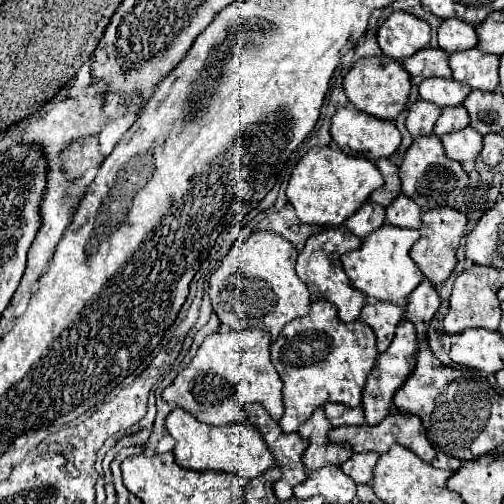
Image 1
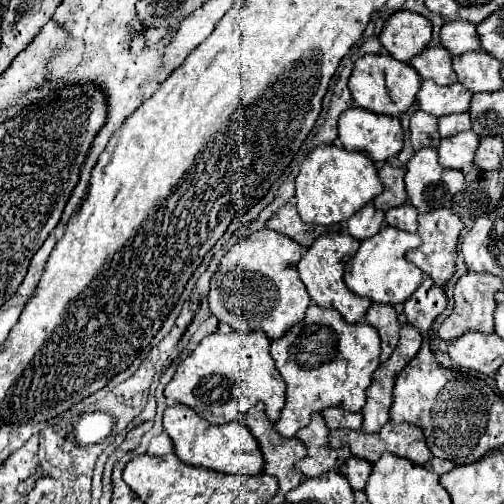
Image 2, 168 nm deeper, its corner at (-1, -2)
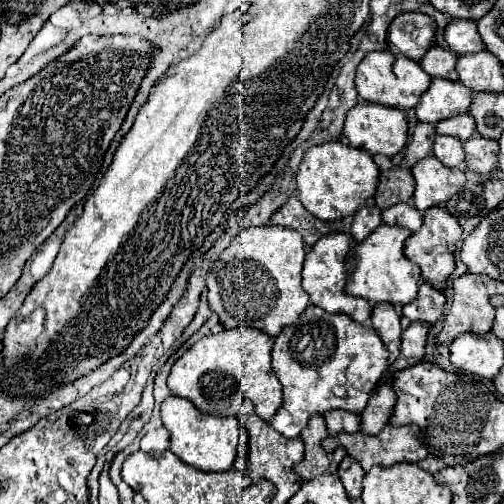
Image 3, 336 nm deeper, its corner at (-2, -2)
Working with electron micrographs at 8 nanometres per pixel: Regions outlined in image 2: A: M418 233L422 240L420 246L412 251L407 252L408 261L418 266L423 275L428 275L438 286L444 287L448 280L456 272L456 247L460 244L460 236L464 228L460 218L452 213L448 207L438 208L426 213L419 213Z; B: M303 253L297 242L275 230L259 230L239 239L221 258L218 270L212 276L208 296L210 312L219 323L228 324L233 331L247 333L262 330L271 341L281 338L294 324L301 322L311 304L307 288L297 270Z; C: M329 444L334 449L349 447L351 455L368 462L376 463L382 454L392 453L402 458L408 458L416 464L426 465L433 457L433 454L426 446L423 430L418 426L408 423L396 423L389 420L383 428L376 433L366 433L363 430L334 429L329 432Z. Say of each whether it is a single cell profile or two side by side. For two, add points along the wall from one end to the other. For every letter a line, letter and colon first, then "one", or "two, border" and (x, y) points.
A: one
B: one
C: one

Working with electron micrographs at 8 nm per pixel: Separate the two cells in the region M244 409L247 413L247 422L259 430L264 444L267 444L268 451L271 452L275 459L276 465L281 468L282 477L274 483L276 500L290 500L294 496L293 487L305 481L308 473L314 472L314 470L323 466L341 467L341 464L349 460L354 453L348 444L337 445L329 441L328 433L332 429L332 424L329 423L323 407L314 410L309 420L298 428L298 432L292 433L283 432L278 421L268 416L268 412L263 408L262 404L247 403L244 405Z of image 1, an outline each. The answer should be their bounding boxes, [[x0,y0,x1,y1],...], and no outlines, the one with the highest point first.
[[244,403,308,500],[298,407,354,474]]

